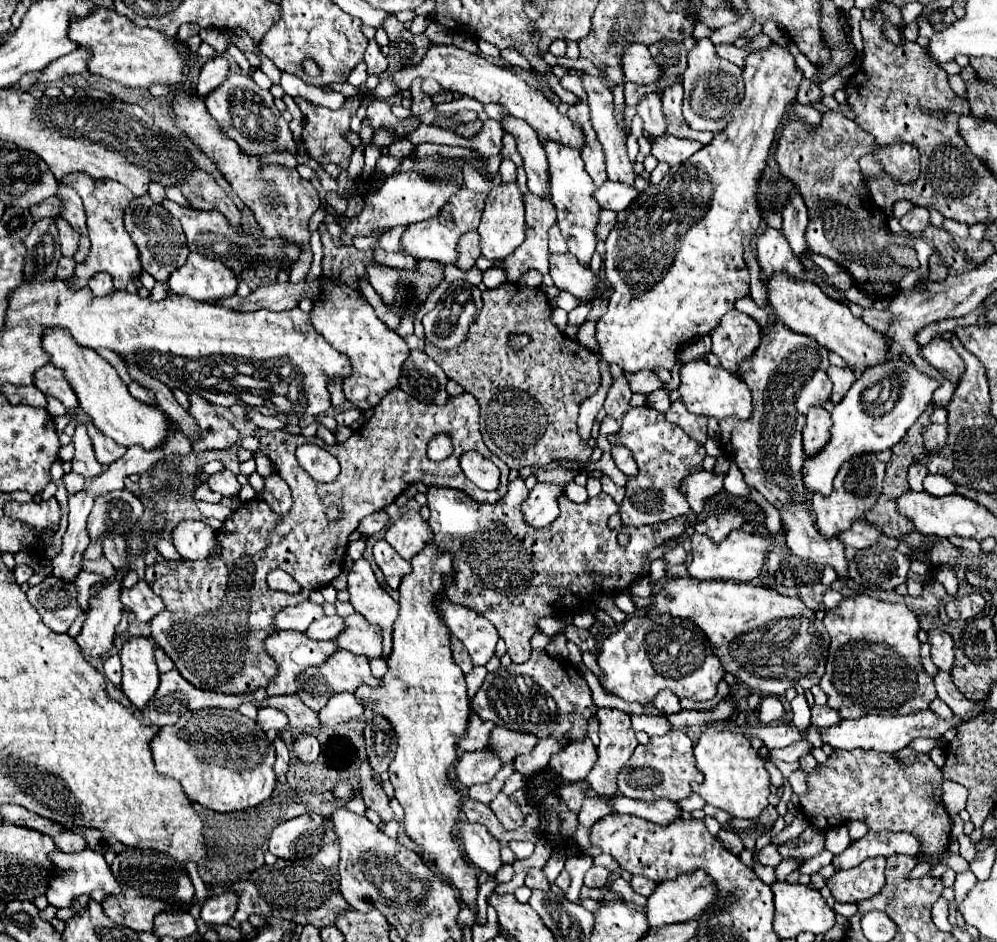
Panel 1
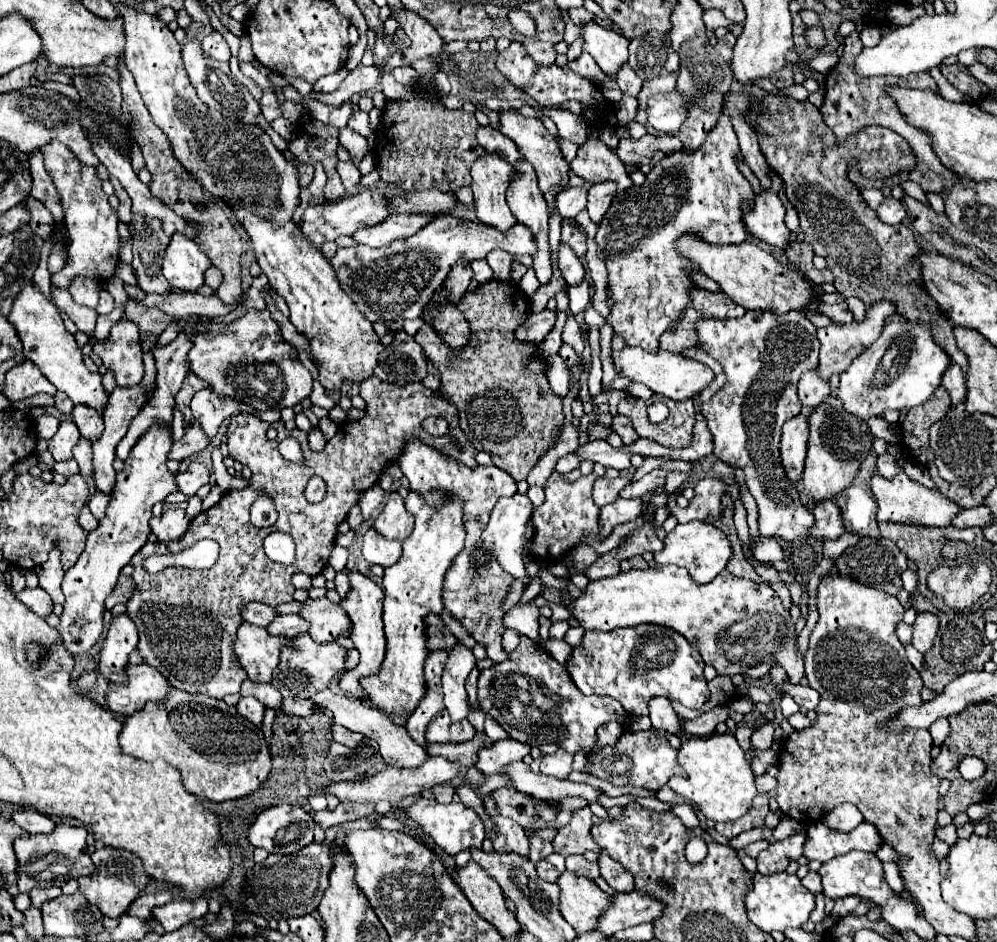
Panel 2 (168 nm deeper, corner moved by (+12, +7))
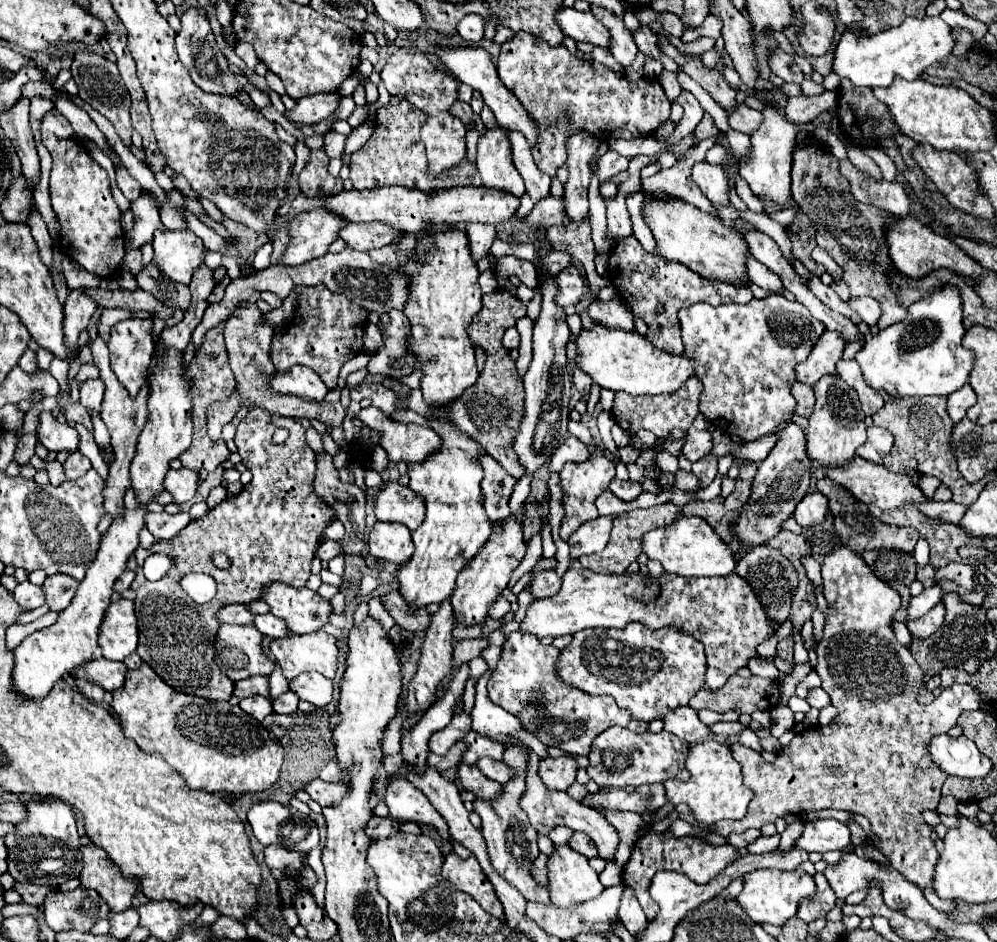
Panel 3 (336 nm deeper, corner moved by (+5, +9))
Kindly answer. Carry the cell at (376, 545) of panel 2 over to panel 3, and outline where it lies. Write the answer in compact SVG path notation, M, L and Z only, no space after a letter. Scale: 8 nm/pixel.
M376 522L370 532L368 552L384 562L406 564L414 554L410 530L396 522Z

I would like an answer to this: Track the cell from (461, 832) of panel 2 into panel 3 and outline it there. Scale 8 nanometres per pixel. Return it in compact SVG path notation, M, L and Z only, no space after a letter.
M392 778L390 786L386 788L384 802L394 820L430 824L440 832L444 840L454 842L454 838L448 834L446 820L438 814L438 810L434 810L434 806L412 782L406 782L404 778Z

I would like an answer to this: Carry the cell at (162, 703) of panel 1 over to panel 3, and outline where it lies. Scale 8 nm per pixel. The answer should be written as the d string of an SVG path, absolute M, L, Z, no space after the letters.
M96 658L96 660L90 660L82 666L78 666L74 670L74 678L82 678L86 682L102 686L106 692L112 692L122 686L126 672L128 672L128 668L124 666L124 662Z

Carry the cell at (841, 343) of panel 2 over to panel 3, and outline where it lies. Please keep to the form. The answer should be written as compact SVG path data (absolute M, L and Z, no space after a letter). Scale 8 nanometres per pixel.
M826 330L822 338L814 344L814 350L810 350L810 356L806 362L800 362L794 366L796 382L802 384L816 384L824 374L836 374L836 362L842 358L846 340L838 332Z

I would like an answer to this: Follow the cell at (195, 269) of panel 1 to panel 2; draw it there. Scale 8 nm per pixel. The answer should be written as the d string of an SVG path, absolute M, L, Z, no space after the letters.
M171 236L163 258L163 276L173 288L195 292L205 284L205 270L211 266L207 254L199 250L199 244L185 236Z

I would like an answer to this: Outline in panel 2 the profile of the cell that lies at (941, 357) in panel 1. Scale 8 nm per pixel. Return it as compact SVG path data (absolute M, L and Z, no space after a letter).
M951 362L951 368L947 368L947 372L943 372L941 386L949 392L951 406L961 402L965 398L965 394L967 394L967 390L965 390L965 376L963 376L961 368L957 364L953 364L953 362Z

